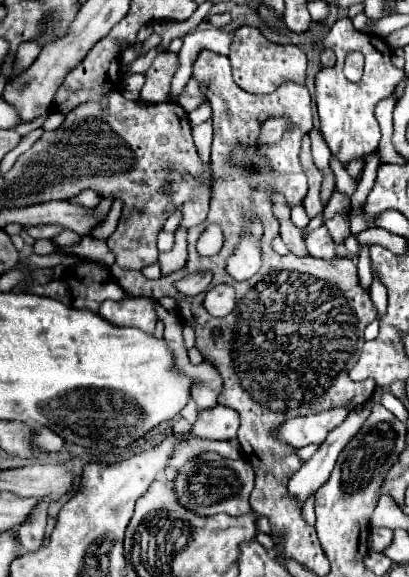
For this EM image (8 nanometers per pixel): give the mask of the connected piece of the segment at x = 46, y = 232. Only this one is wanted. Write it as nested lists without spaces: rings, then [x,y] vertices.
[[[31,226],[25,228],[33,238],[53,238],[63,232],[63,226]]]

